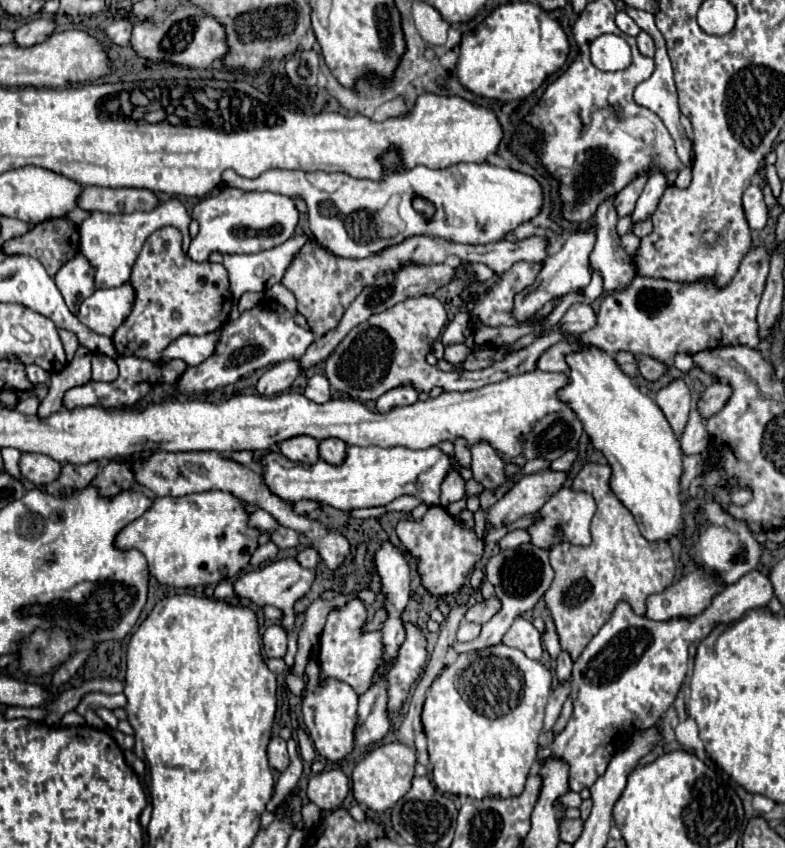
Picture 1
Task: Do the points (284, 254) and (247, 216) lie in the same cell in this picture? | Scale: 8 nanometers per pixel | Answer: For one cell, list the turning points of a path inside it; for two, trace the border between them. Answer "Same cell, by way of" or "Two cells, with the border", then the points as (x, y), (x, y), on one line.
Two cells, with the border (208, 261), (208, 258), (211, 255), (215, 255), (215, 253), (223, 255), (257, 254), (258, 252), (280, 246), (280, 244), (283, 244), (295, 235)

